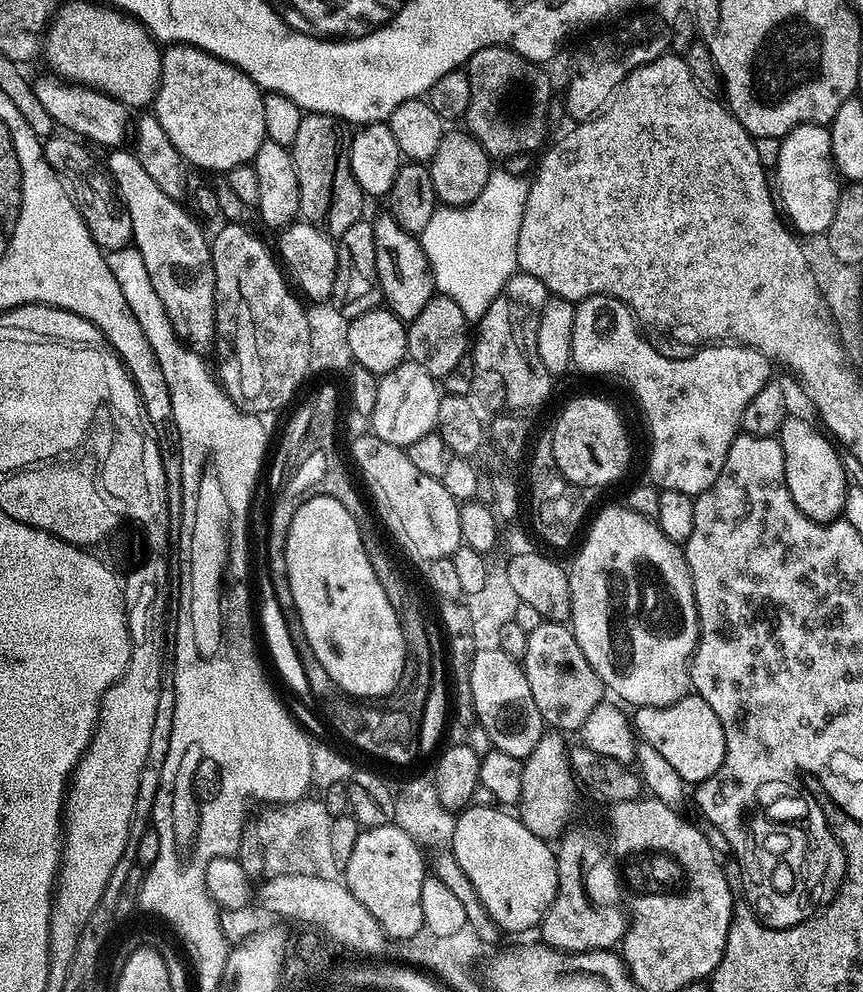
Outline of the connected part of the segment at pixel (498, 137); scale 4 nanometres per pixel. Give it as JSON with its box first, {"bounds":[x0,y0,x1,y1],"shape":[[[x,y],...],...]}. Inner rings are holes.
{"bounds":[462,44,553,157],"shape":[[[495,44],[489,48],[478,50],[468,60],[466,71],[470,78],[470,106],[468,113],[462,117],[462,120],[463,123],[468,123],[465,124],[467,131],[471,132],[472,137],[479,142],[482,150],[486,150],[488,157],[522,156],[535,153],[535,148],[541,147],[540,149],[543,149],[545,147],[545,109],[528,106],[516,114],[508,112],[507,106],[503,104],[508,86],[514,82],[520,84],[523,80],[528,79],[532,79],[536,83],[536,92],[542,98],[553,95],[551,78],[536,68],[539,67],[535,63],[525,60],[514,49],[505,48],[503,44]]]}

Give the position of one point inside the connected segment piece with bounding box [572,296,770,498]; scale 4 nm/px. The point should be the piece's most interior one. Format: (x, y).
(694, 407)

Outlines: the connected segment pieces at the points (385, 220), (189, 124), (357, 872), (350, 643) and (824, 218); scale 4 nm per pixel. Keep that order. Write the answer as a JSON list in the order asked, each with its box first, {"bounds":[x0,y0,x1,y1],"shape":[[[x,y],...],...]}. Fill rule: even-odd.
[{"bounds":[372,214,434,322],"shape":[[[390,214],[372,220],[374,246],[378,262],[378,282],[384,295],[383,303],[399,320],[410,322],[426,310],[434,295],[433,273],[423,246],[413,233],[402,230]]]},{"bounds":[154,44,266,173],"shape":[[[169,44],[160,58],[160,88],[154,101],[154,115],[162,122],[162,130],[170,142],[193,169],[209,168],[212,172],[228,173],[231,168],[252,164],[258,154],[258,146],[266,138],[266,122],[262,111],[264,92],[241,68],[227,64],[203,52],[193,44]]]},{"bounds":[343,823,426,938],"shape":[[[390,823],[377,828],[364,828],[354,846],[354,854],[350,854],[347,864],[343,865],[343,883],[348,885],[354,898],[358,898],[358,902],[362,902],[362,906],[374,914],[378,926],[382,926],[385,936],[389,938],[409,938],[425,929],[422,918],[422,882],[426,875],[423,855],[425,853],[410,834]]]},{"bounds":[285,495,404,698],"shape":[[[314,495],[293,513],[285,540],[286,570],[294,606],[310,650],[326,668],[329,681],[353,698],[379,698],[398,686],[404,673],[402,626],[363,548],[358,526],[349,510],[330,495]]]},{"bounds":[774,124,842,238],"shape":[[[799,124],[786,133],[780,141],[774,180],[775,183],[776,180],[780,183],[778,200],[791,227],[804,238],[819,237],[827,233],[830,222],[834,222],[834,210],[838,206],[842,187],[836,164],[832,161],[829,129],[822,124]]]}]

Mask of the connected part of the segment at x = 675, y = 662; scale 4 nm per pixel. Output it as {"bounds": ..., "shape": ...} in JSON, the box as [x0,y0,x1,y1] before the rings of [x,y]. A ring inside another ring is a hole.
{"bounds":[567,506,700,708],"shape":[[[626,506],[604,508],[591,517],[588,537],[580,553],[571,557],[574,570],[567,570],[570,582],[572,614],[570,629],[590,666],[598,674],[609,693],[618,695],[625,705],[661,708],[689,695],[688,665],[700,636],[692,575],[684,557],[684,549],[670,542],[654,520],[634,514]]]}

